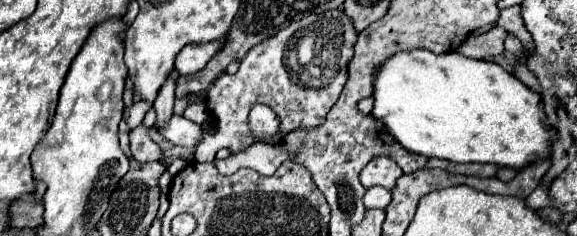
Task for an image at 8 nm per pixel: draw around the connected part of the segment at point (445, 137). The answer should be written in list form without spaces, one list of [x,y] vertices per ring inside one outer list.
[[[414,50],[410,54],[392,54],[372,84],[374,108],[372,116],[388,128],[388,132],[408,150],[428,158],[444,158],[452,162],[492,162],[520,170],[536,158],[550,154],[556,132],[544,128],[542,96],[526,88],[516,76],[508,74],[500,64],[474,60],[460,52],[432,54],[430,50]]]

